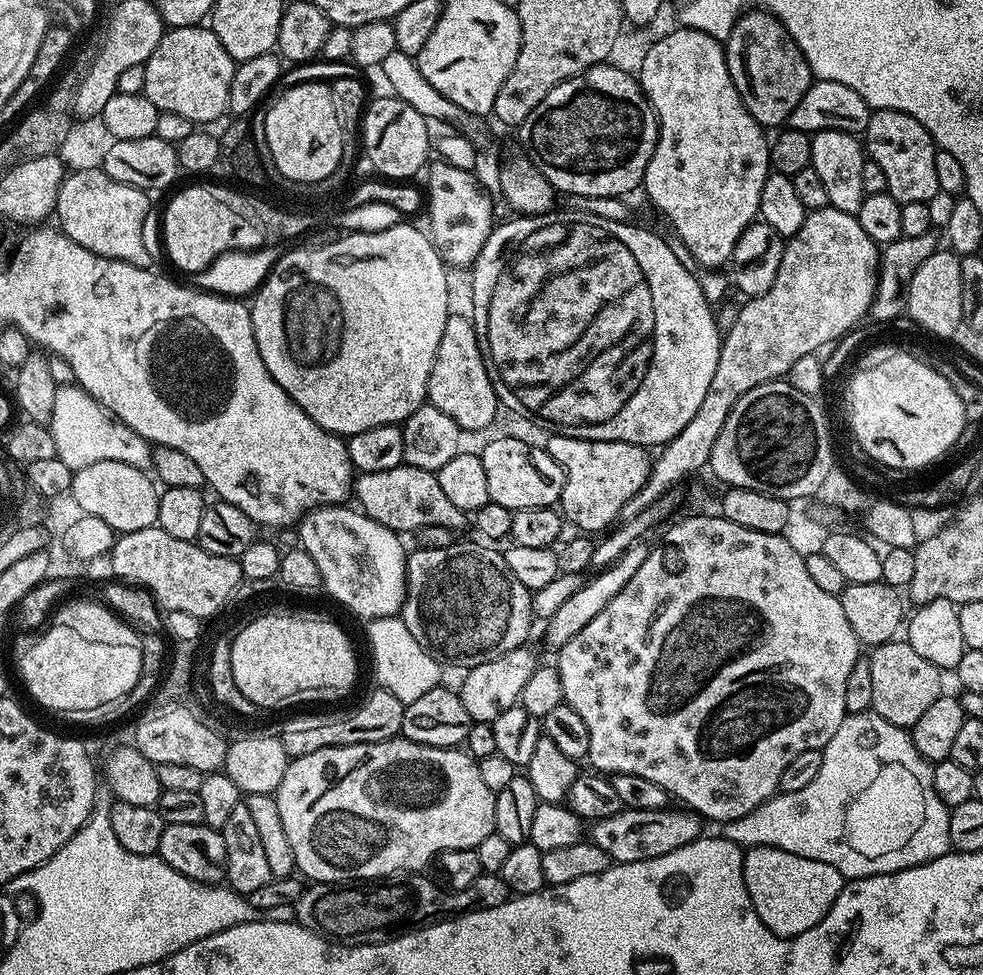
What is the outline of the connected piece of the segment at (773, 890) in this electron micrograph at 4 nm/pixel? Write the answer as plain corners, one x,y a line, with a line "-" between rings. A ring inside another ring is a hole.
753,845
744,855
744,881
759,920
774,935
792,939
806,933
828,912
846,878
829,863
772,847

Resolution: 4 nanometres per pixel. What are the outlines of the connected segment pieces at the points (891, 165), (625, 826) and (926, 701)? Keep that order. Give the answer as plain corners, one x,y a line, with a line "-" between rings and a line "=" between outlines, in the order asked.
877,108
871,113
869,124
862,133
862,140
866,145
867,155
878,162
878,166
882,166
882,174
886,174
888,183
887,191
899,204
932,202
938,196
938,174
934,171
938,145
926,126
918,122
918,118
898,110
=
665,806
650,810
624,808
615,816
609,816
607,820
601,820
595,825
594,843
602,846
602,850
606,850
608,856
618,864
642,862
650,858
658,858
662,854
670,854
670,850
678,850
700,839
702,835
701,817
687,807
679,807
=
906,642
877,644
867,657
870,662
870,687
874,689
871,711
877,712
886,722
911,730
922,718
923,712
942,694
941,669
934,667
926,658
914,654

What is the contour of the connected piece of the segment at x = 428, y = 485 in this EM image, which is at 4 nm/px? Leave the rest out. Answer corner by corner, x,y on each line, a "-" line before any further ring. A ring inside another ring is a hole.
401,466
394,470
365,472
355,479
354,494
360,498
359,507
364,515
397,534
412,532
415,528
460,528
466,520
466,513
442,494
436,473
421,468

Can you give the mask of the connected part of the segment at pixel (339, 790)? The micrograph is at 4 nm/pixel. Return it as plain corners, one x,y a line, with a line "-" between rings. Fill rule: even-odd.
393,738
373,744
347,744
341,748
323,748
314,750
314,754
306,754
297,760
289,759
288,768
284,771
282,782
274,793
274,799
282,822
282,830
286,834
292,851
295,871
309,881
312,879
312,882
319,882
321,885
328,884
324,886
332,886
337,882
391,878
397,874
411,873
413,870
424,870
424,867
431,860
433,863
441,852
475,849
496,827
496,797
490,790
490,786
482,782
480,765
467,751
459,747
431,748
403,738

